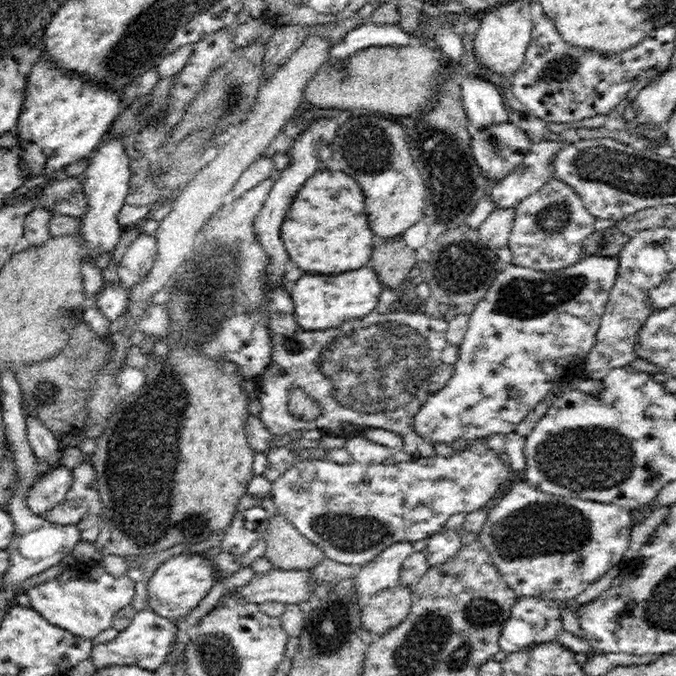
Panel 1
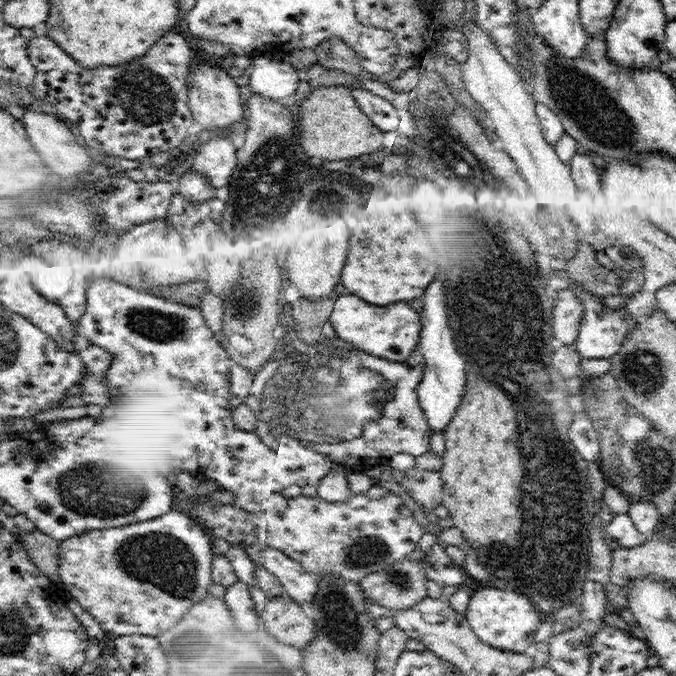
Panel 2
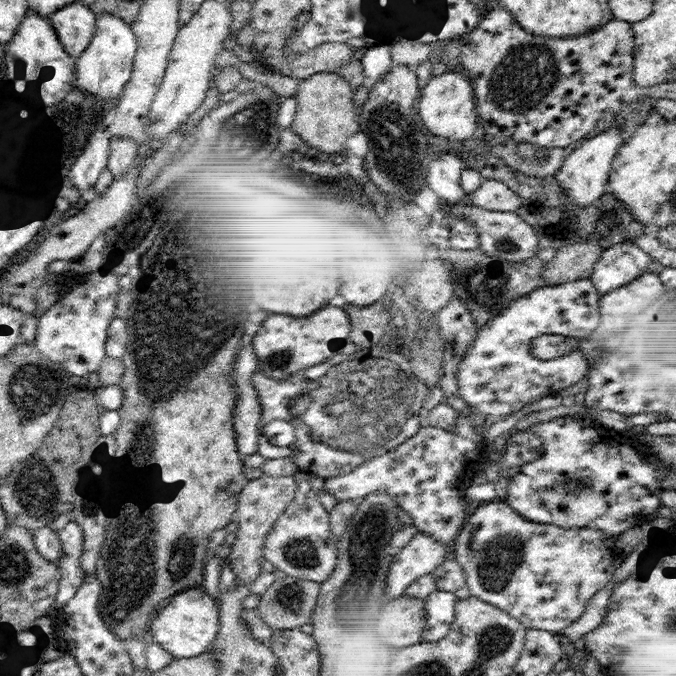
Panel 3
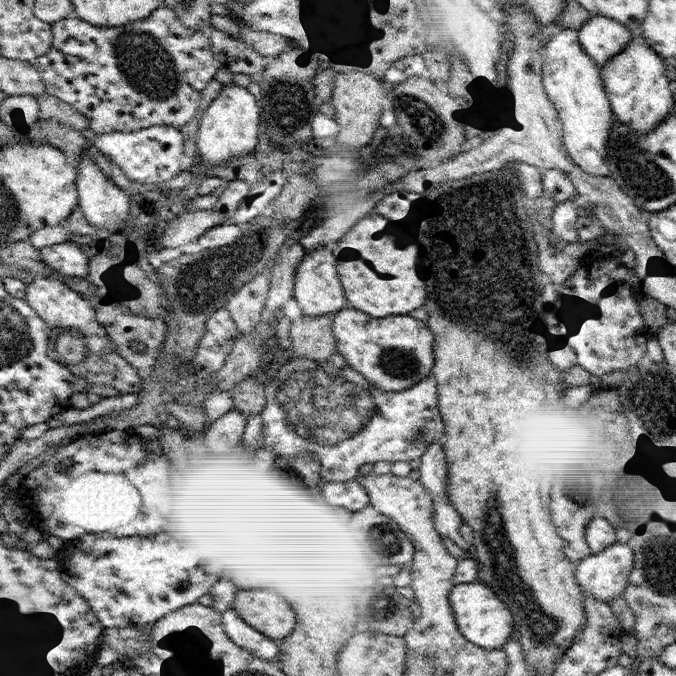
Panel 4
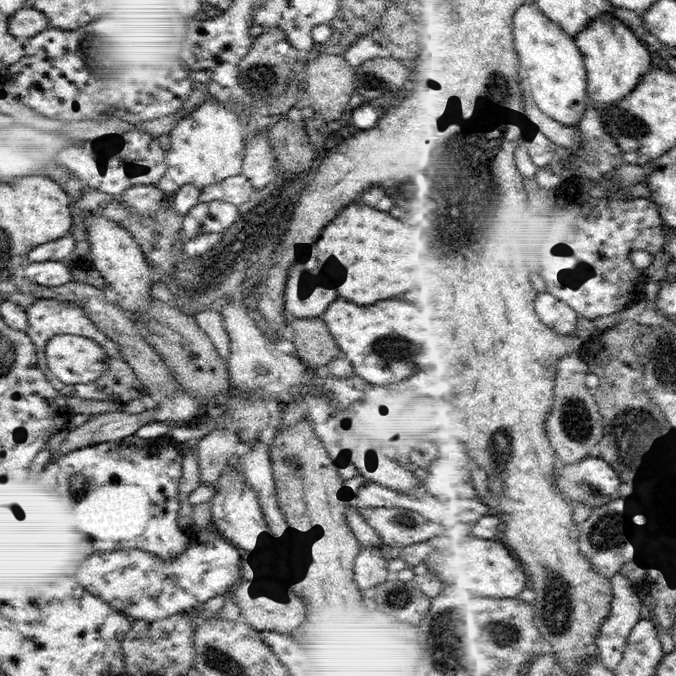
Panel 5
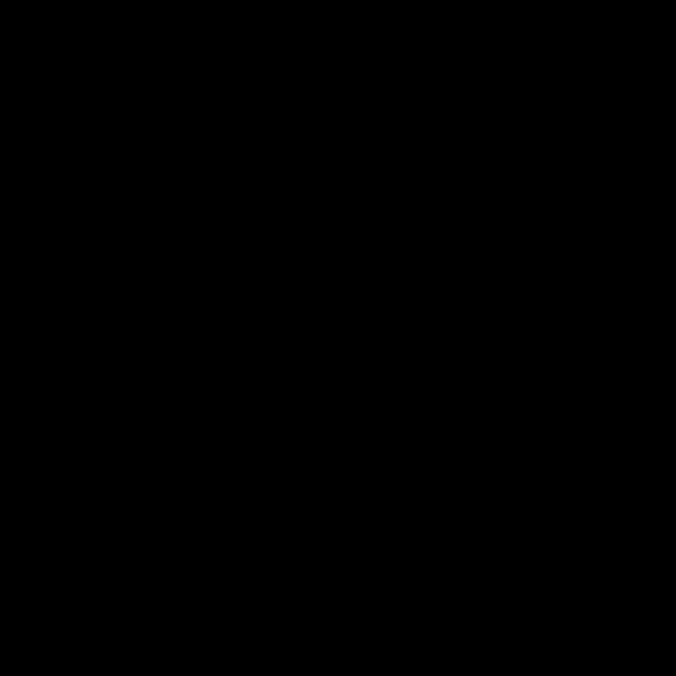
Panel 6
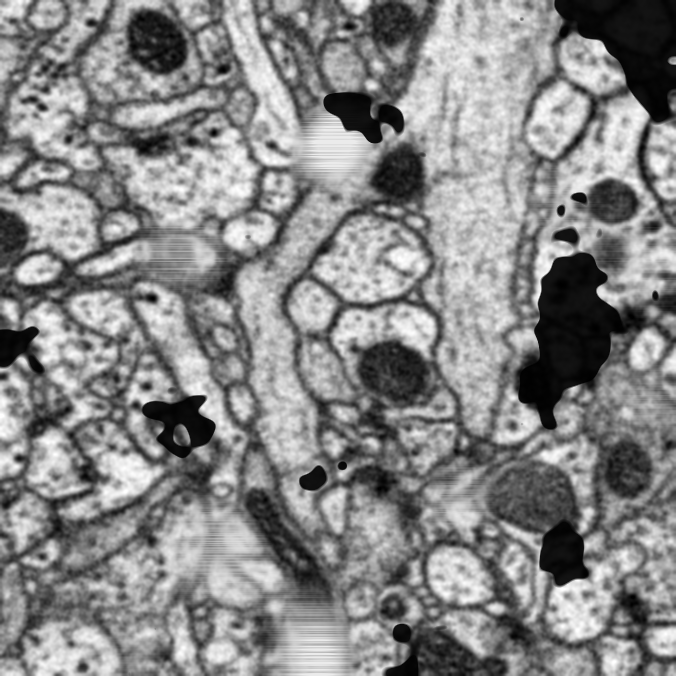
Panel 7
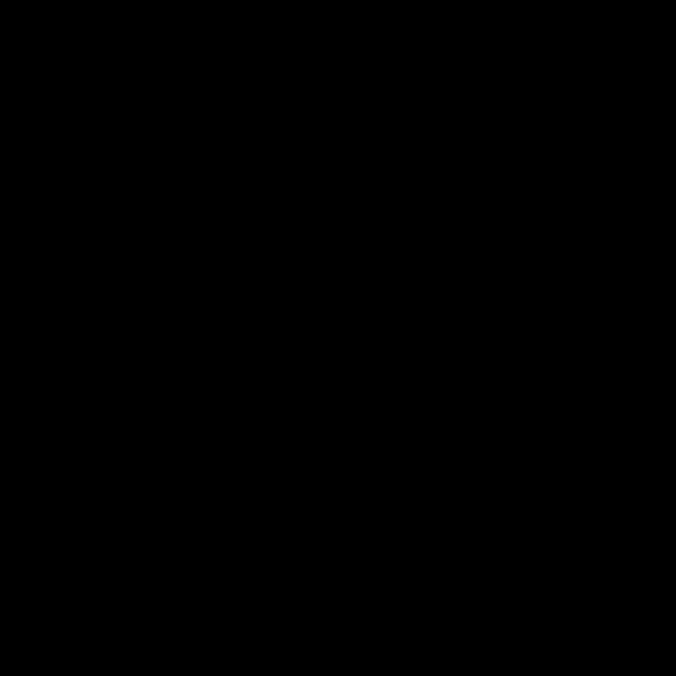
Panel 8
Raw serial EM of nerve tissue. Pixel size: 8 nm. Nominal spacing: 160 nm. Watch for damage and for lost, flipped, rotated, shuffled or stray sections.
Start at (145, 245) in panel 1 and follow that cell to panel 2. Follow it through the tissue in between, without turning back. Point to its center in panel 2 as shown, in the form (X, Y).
(568, 313)

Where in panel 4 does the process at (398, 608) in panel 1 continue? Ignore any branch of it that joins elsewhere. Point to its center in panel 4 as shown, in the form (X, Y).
(265, 611)

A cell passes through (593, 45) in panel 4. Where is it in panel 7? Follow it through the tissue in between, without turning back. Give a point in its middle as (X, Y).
(586, 57)

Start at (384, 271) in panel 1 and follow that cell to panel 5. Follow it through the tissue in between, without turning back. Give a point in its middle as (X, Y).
(315, 345)

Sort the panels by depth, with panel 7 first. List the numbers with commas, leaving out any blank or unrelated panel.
7, 5, 4, 3, 2, 1

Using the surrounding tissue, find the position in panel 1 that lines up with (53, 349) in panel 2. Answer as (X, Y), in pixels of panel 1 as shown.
(646, 326)

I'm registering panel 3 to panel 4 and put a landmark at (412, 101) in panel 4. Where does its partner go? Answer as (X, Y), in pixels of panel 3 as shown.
(263, 101)

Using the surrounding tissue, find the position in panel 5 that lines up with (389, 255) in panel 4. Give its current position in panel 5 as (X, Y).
(372, 239)

